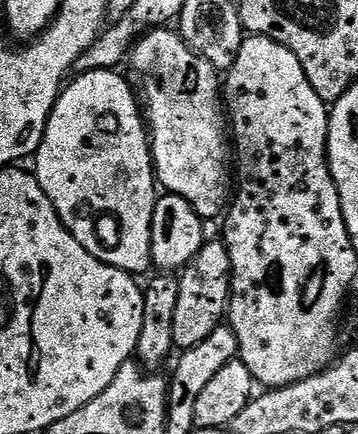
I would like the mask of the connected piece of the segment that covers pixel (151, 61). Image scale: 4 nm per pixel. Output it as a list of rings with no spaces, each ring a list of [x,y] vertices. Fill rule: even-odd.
[[[165,26],[150,30],[132,49],[134,68],[146,91],[144,108],[148,113],[148,132],[152,137],[154,171],[159,185],[169,195],[184,198],[202,216],[203,221],[211,222],[227,211],[232,196],[232,148],[228,143],[228,124],[220,99],[220,72],[212,66],[212,62],[208,62],[208,58],[194,52],[172,29]]]

